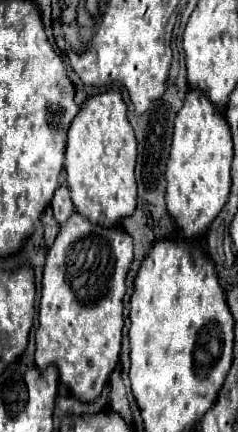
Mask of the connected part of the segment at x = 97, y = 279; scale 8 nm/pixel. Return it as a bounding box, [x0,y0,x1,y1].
[35,213,133,401]

